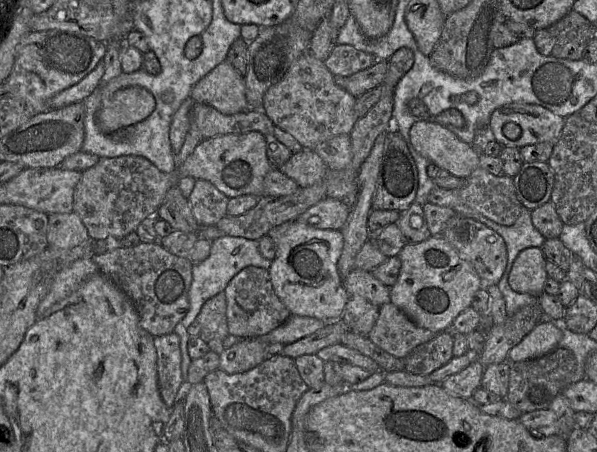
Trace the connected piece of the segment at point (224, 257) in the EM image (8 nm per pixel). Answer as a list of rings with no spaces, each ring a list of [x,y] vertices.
[[[224,236],[217,238],[211,242],[210,255],[204,261],[194,264],[192,268],[192,284],[189,290],[189,303],[190,307],[186,316],[175,326],[174,332],[180,339],[180,351],[182,356],[181,371],[183,377],[183,383],[181,384],[179,391],[175,397],[174,404],[179,401],[185,401],[189,389],[192,384],[188,382],[188,369],[192,359],[188,354],[188,341],[189,334],[187,329],[196,321],[197,316],[204,303],[216,296],[217,294],[224,292],[226,286],[230,280],[247,266],[256,266],[269,271],[272,261],[264,258],[259,251],[259,241],[250,240],[243,237]]]

